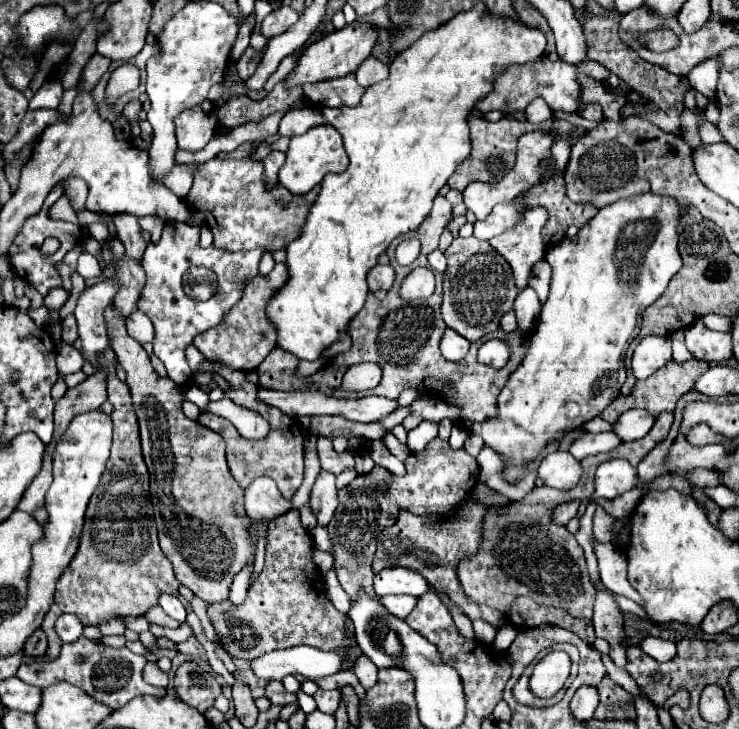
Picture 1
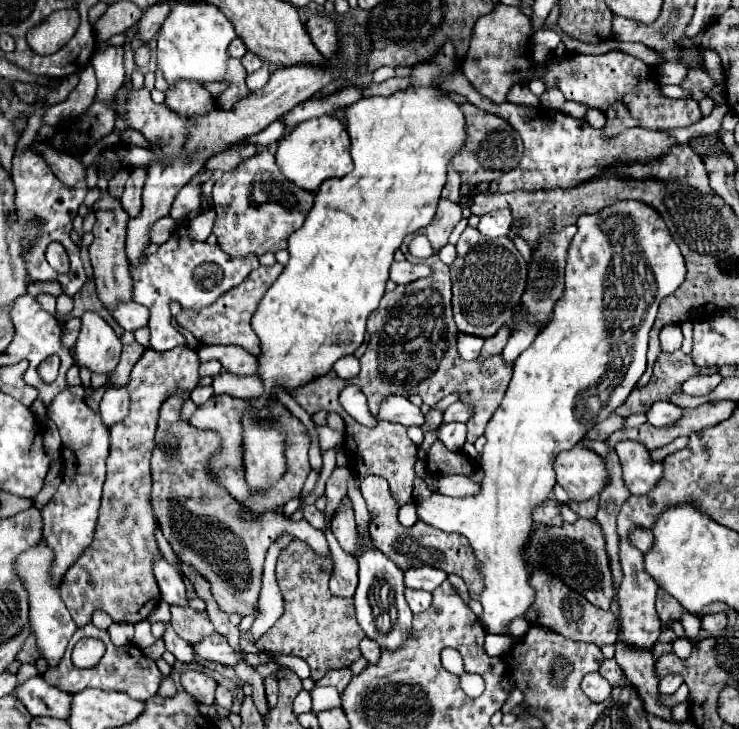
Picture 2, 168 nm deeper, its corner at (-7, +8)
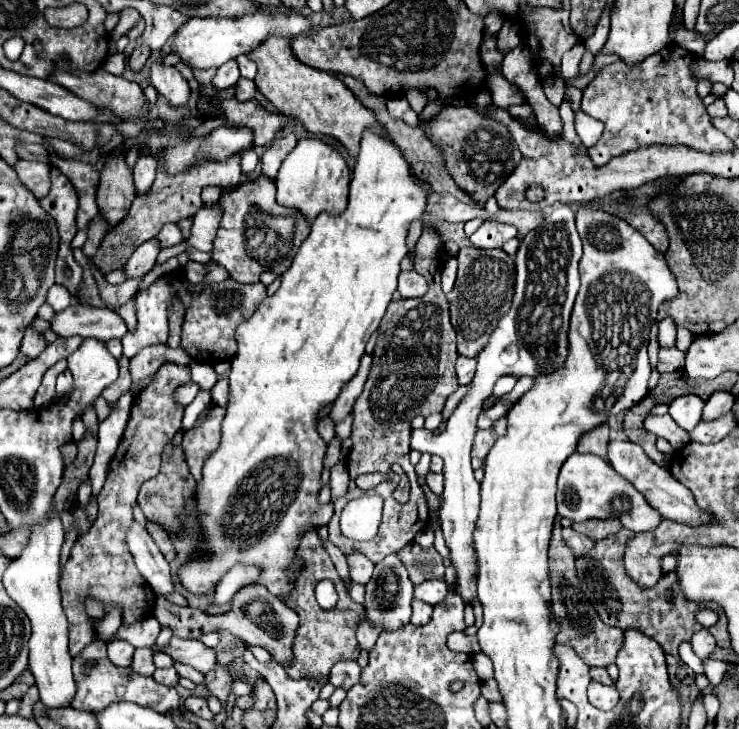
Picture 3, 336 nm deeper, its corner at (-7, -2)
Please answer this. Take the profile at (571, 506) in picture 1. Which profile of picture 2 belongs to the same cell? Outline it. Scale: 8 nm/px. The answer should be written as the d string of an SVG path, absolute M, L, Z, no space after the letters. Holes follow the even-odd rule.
M592 496L590 500L576 502L576 504L574 504L574 512L576 512L580 518L594 518L594 516L596 516L596 508L598 508L598 496Z

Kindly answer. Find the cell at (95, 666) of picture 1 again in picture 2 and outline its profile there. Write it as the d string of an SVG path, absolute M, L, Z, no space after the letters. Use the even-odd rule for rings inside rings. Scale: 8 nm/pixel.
M88 624L84 628L78 628L78 632L72 636L68 648L66 648L66 654L64 658L56 664L56 666L50 666L46 672L44 672L44 680L68 694L76 694L84 688L100 688L100 690L116 690L116 692L126 692L128 696L136 698L136 700L148 700L150 696L154 696L158 692L158 686L160 686L160 670L156 666L156 662L152 658L148 658L138 646L134 644L126 644L126 646L120 646L116 648L108 636L106 630L98 630L94 624ZM78 638L98 638L106 644L106 654L102 656L102 660L92 666L92 668L78 668L72 664L70 660L70 652L74 648L74 644L78 642Z

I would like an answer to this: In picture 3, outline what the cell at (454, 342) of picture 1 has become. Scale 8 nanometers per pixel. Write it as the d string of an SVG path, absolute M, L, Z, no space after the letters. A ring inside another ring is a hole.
M458 356L458 362L456 362L456 376L458 376L460 386L466 386L466 384L472 382L474 370L476 370L476 358Z

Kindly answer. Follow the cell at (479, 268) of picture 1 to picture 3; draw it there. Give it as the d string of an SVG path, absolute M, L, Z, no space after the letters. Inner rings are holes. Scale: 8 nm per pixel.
M460 248L458 252L458 278L454 290L448 294L450 320L458 336L458 354L474 358L488 342L500 314L506 314L512 302L512 286L516 280L514 258L502 248L480 250L480 248Z

